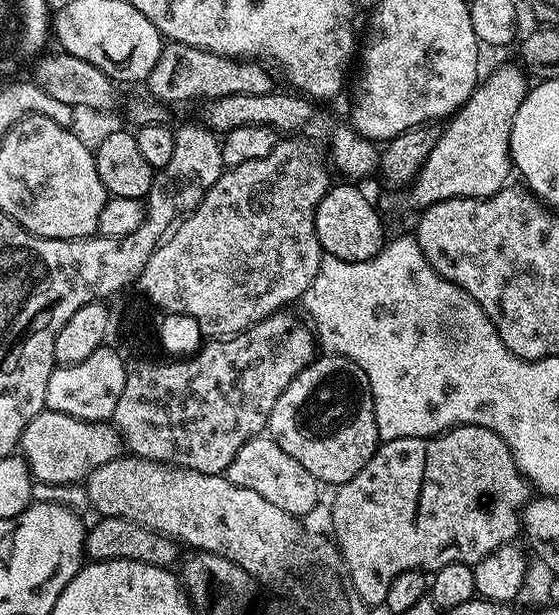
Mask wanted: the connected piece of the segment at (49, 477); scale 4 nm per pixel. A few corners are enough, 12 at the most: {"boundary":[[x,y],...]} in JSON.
{"boundary":[[48,409],[19,454],[38,484],[80,484],[122,458],[112,422]]}

